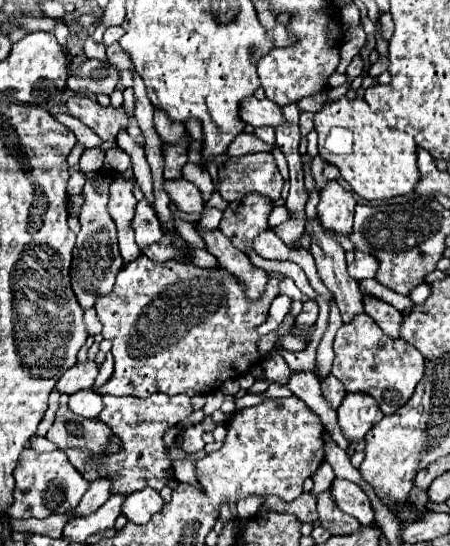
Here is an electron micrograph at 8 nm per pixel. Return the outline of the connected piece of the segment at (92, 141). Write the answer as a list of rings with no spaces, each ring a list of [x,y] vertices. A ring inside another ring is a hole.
[[[57,114],[54,118],[66,125],[76,136],[79,143],[85,148],[100,147],[105,152],[110,148],[116,148],[117,144],[113,142],[102,142],[102,140],[79,119],[67,114]]]

